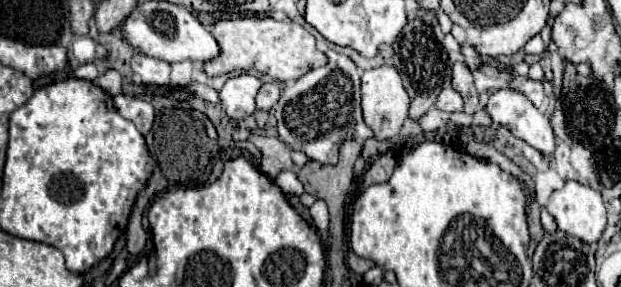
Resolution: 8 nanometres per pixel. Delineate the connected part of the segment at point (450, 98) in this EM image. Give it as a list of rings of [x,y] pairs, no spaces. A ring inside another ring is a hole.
[[[447,87],[439,93],[435,107],[441,111],[463,111],[463,99],[453,87]]]

